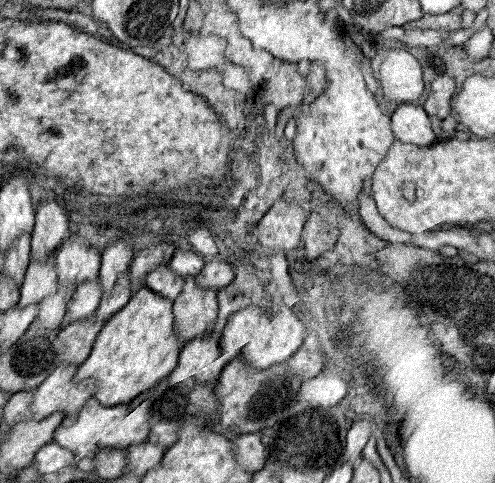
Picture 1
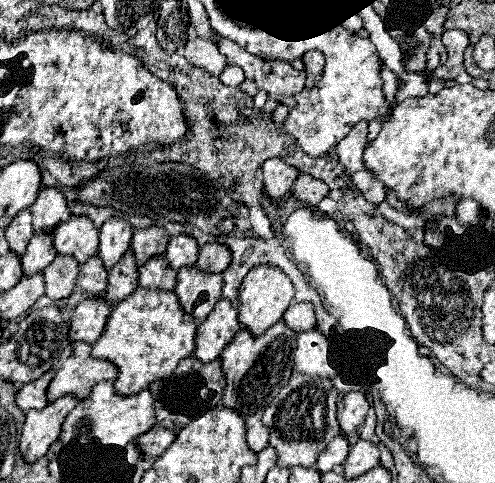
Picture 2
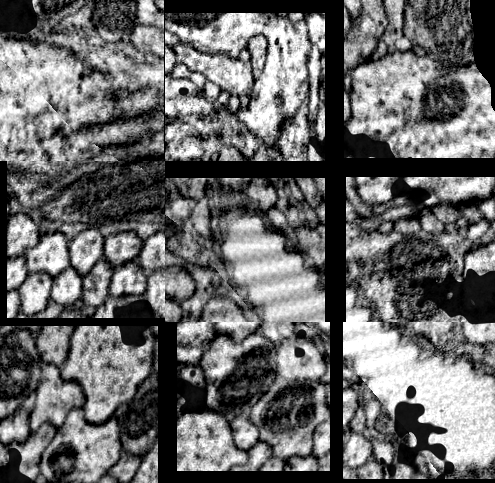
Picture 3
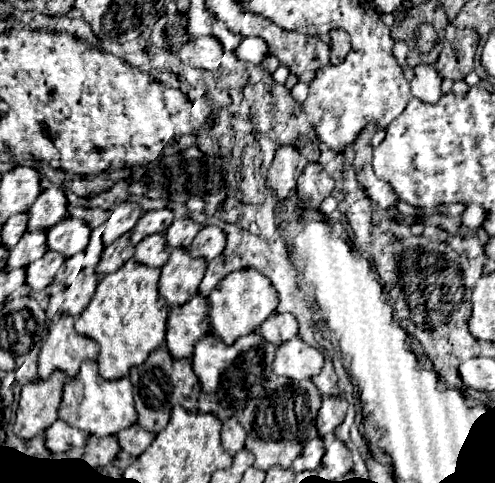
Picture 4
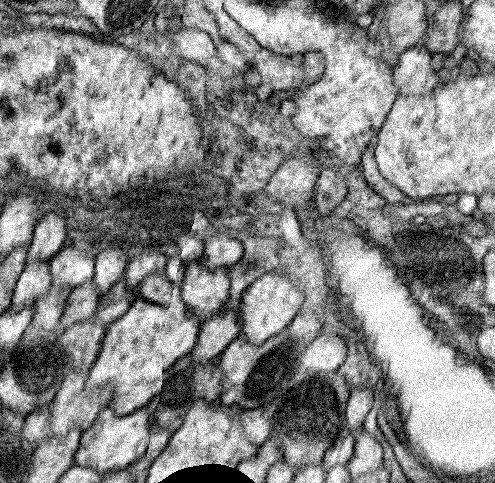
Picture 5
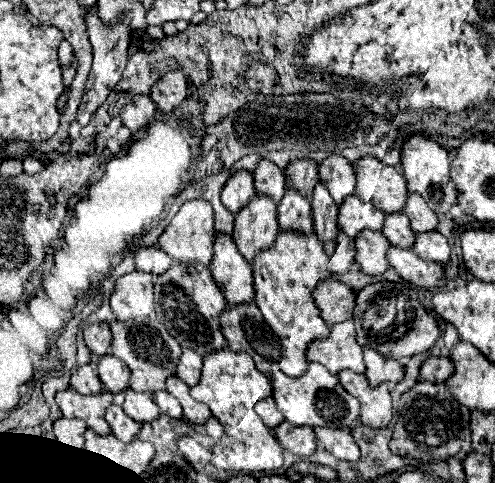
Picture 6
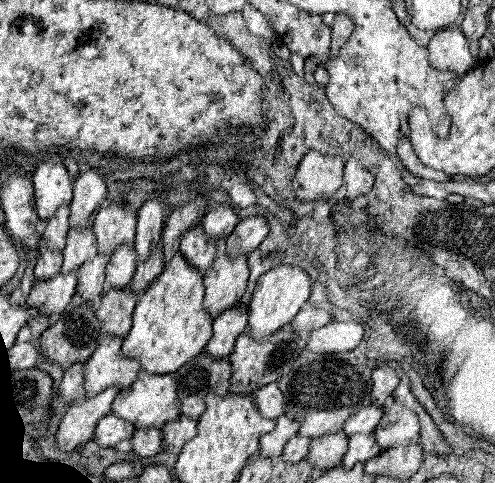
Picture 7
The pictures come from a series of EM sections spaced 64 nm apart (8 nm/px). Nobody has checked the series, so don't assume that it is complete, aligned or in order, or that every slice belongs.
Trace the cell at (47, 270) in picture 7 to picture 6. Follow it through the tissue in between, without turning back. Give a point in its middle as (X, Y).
(429, 245)

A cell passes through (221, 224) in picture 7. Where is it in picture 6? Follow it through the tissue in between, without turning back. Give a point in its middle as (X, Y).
(266, 178)

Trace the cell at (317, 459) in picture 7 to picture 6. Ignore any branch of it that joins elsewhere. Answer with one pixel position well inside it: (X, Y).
(138, 405)

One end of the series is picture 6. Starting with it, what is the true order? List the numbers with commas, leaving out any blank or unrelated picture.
6, 3, 2, 4, 5, 1, 7

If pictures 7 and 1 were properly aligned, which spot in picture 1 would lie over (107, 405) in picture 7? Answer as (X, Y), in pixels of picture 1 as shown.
(48, 434)

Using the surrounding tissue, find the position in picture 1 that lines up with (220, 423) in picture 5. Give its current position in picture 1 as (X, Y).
(218, 445)

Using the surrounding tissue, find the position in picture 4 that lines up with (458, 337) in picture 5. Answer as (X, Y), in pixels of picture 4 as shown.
(439, 364)

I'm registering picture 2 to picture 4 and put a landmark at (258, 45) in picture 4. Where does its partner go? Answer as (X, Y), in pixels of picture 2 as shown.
(234, 72)

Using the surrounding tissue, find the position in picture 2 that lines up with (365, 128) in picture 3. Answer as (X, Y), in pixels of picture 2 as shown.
(412, 147)

